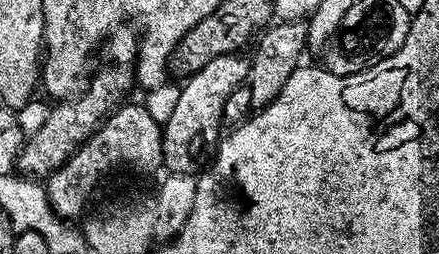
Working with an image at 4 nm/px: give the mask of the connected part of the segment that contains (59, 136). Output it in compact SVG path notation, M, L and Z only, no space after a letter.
M118 28L109 35L103 46L103 54L109 57L109 63L102 68L101 71L92 75L89 83L88 91L72 100L61 100L52 107L50 119L39 132L28 135L27 141L22 145L19 155L19 170L22 175L32 176L37 180L48 179L49 175L55 173L59 167L64 164L82 144L96 134L99 127L105 123L105 119L126 101L125 98L129 94L129 89L134 89L135 86L135 63L139 53L139 38L138 35L133 35L131 31L125 30L129 28Z

